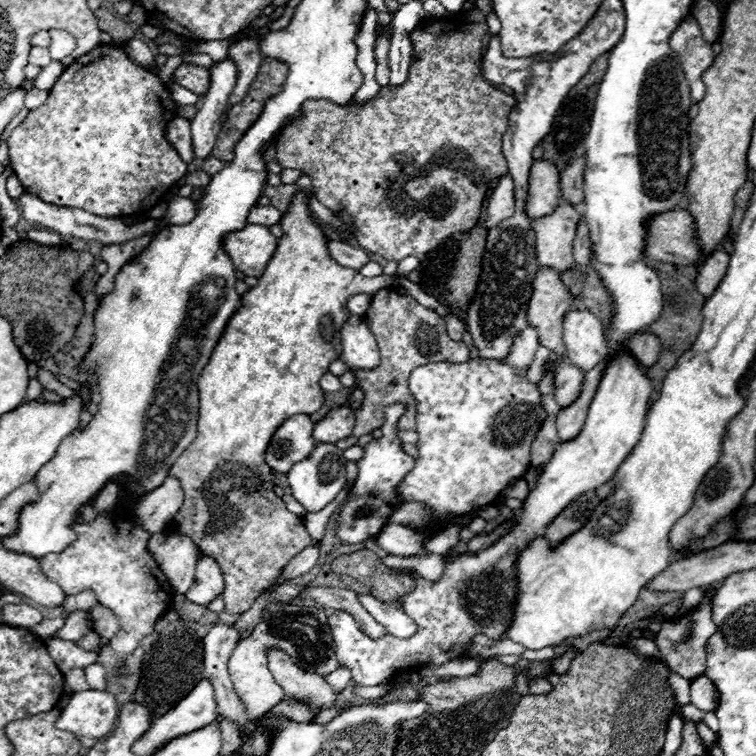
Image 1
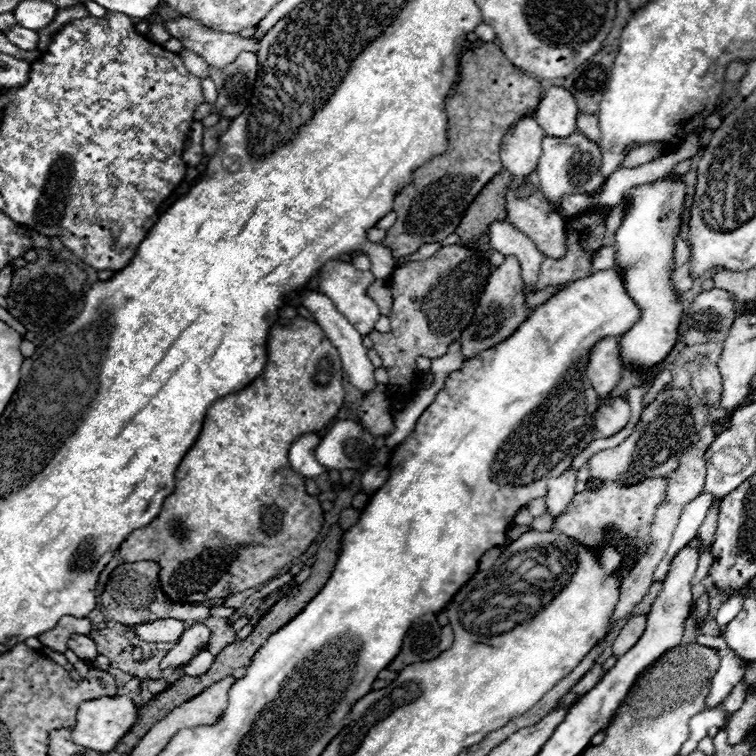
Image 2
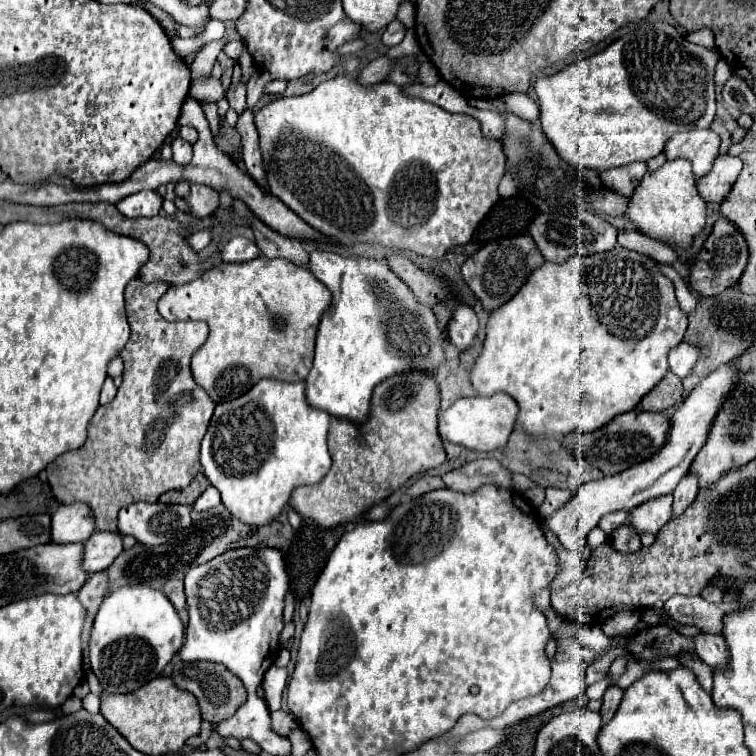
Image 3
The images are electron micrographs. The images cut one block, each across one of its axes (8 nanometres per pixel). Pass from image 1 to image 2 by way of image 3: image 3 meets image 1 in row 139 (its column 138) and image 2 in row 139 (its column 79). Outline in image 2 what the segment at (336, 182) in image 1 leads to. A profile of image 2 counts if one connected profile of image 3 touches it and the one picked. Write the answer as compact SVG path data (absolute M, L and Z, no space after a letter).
M482 44L464 52L456 94L446 100L448 150L444 156L424 164L414 174L414 184L404 188L394 200L392 210L398 218L382 240L394 258L414 254L420 246L444 240L456 230L476 194L502 170L500 142L506 130L526 112L536 110L540 96L540 82L514 68L496 44Z

